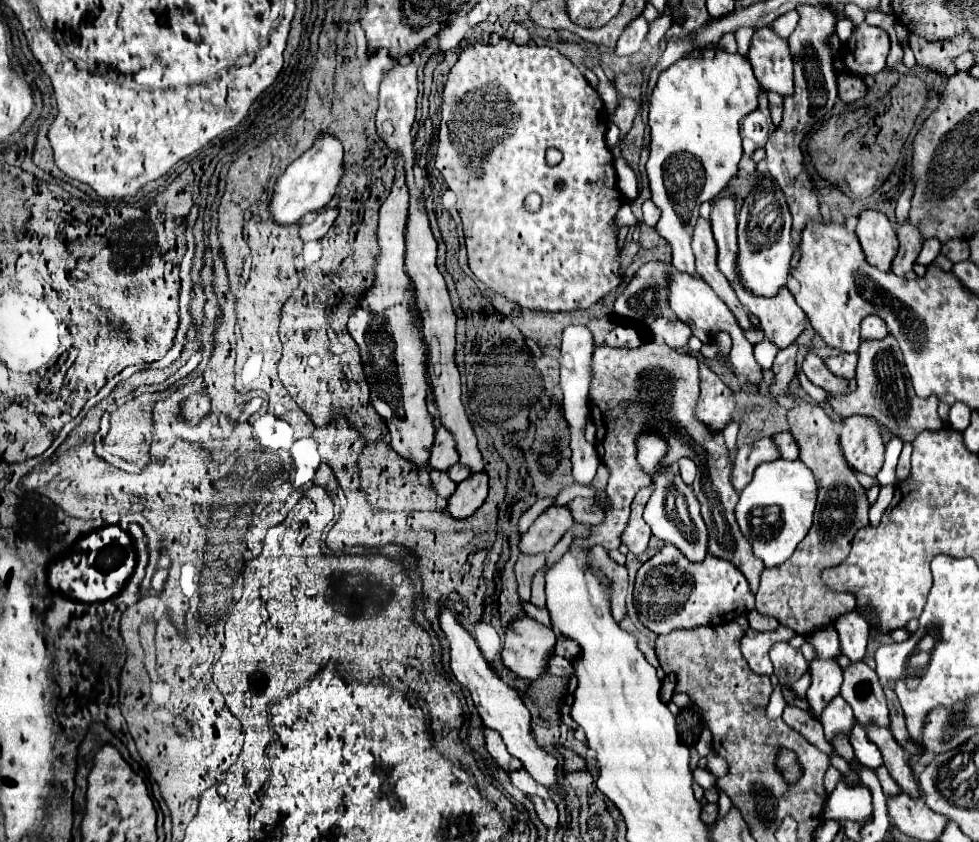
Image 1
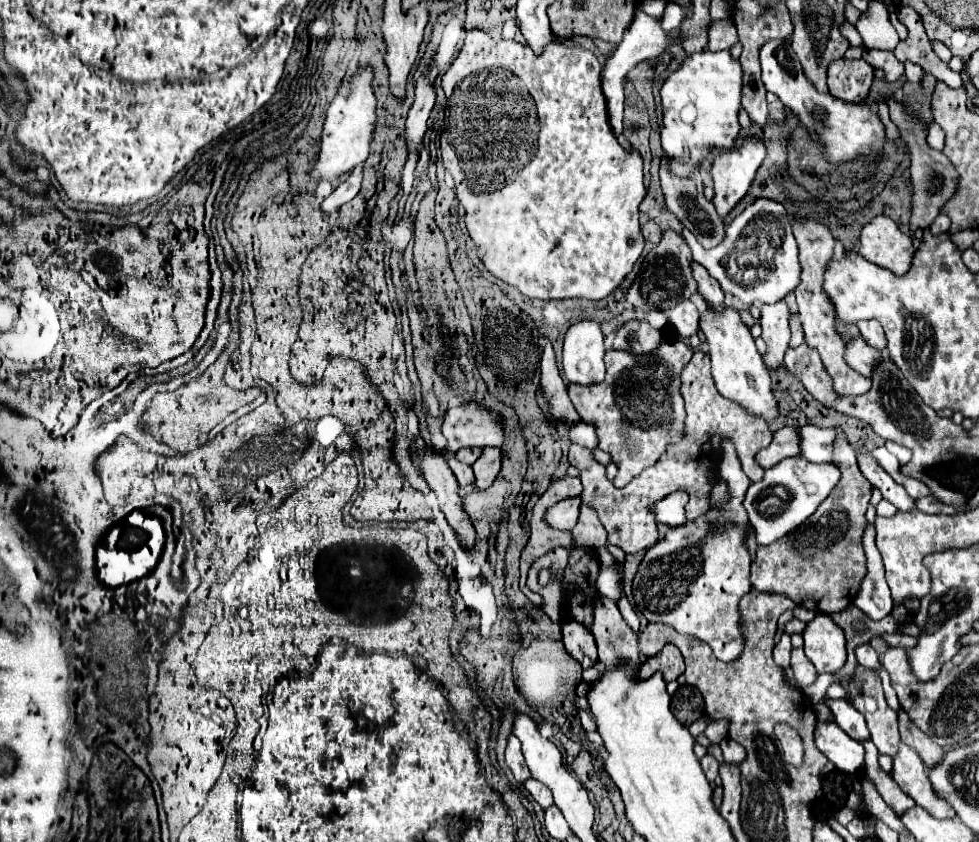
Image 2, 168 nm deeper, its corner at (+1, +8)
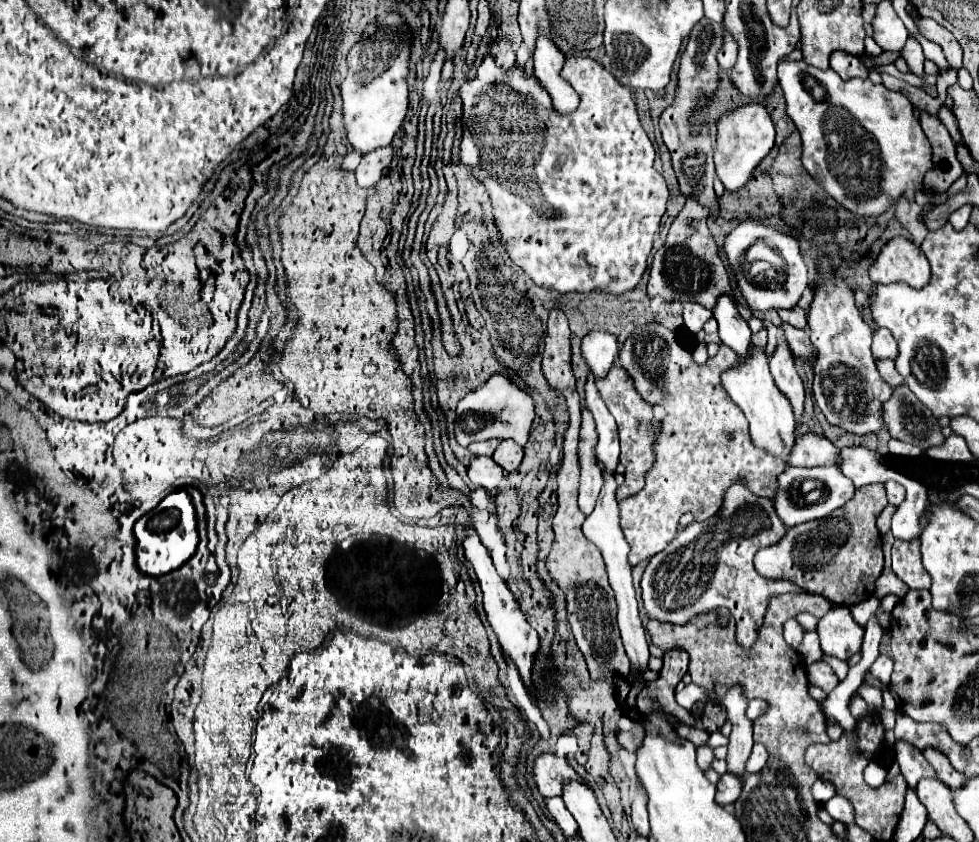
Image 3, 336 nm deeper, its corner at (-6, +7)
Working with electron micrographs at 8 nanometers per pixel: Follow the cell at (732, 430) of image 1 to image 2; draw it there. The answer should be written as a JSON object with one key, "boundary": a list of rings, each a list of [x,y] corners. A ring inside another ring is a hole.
{"boundary":[[[723,440],[723,454],[719,460],[721,476],[731,488],[731,500],[723,512],[707,512],[683,528],[671,528],[657,544],[653,544],[635,574],[633,596],[635,606],[649,622],[673,626],[681,634],[705,640],[715,656],[723,662],[735,660],[743,650],[739,632],[739,600],[751,590],[749,566],[751,556],[743,548],[743,526],[749,526],[743,508],[743,496],[751,484],[741,468],[735,444]]]}

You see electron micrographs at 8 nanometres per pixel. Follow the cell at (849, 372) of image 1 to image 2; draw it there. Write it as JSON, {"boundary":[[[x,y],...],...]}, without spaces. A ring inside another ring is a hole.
{"boundary":[[[851,338],[845,342],[845,362],[867,378],[871,376],[873,364],[875,364],[875,360],[879,360],[879,354],[881,354],[879,350],[871,348],[861,338]]]}

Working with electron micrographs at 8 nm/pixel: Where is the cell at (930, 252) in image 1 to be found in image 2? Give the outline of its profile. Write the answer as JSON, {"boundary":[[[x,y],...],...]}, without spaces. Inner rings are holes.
{"boundary":[[[939,214],[939,216],[933,220],[933,224],[929,226],[929,232],[931,232],[933,236],[945,234],[947,230],[949,230],[949,220],[947,220],[947,216],[943,216],[943,214]]]}

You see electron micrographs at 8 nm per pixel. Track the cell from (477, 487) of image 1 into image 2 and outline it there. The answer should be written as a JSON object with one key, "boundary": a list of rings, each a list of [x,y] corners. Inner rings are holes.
{"boundary":[[[485,448],[479,460],[473,464],[473,474],[475,474],[475,488],[485,490],[493,484],[495,476],[501,470],[501,450],[499,448]]]}

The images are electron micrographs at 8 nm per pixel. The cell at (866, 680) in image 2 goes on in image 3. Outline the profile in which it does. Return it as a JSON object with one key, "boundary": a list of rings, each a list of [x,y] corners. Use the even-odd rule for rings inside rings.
{"boundary":[[[896,741],[894,751],[896,751],[896,759],[900,763],[900,771],[902,771],[902,775],[904,775],[910,789],[916,791],[916,785],[922,777],[936,777],[934,769],[928,765],[922,751],[914,749],[910,743]]]}

